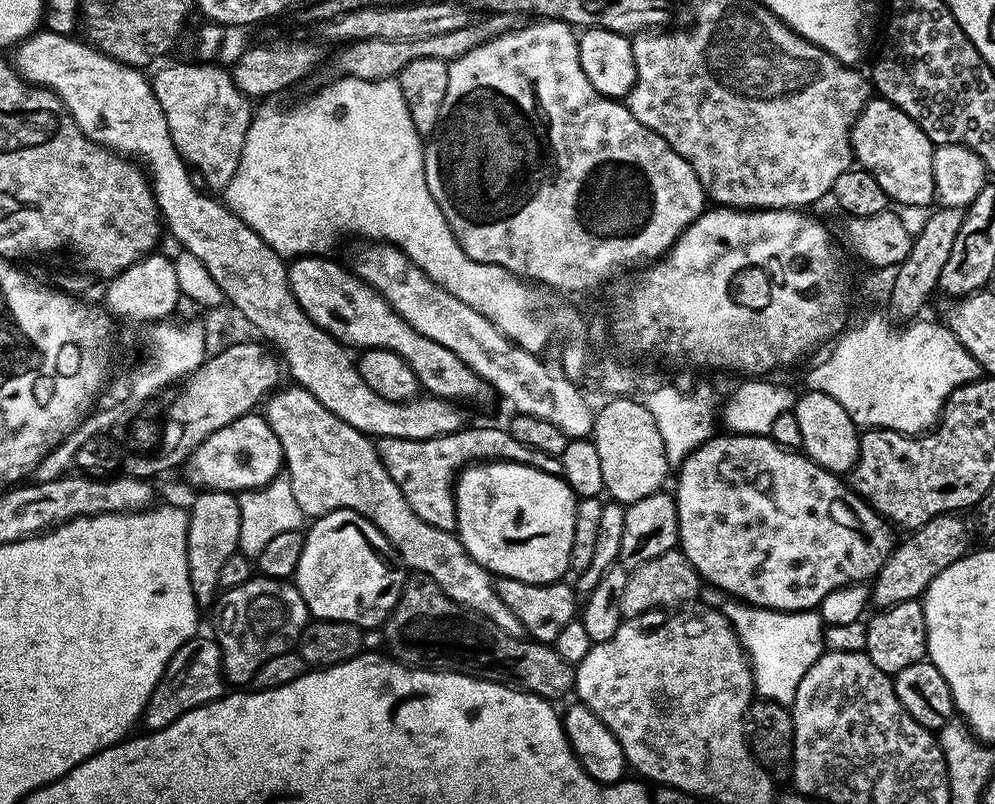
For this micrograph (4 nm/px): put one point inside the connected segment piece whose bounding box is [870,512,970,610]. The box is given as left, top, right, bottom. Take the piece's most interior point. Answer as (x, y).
(913, 564)

